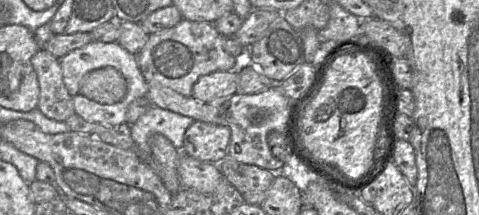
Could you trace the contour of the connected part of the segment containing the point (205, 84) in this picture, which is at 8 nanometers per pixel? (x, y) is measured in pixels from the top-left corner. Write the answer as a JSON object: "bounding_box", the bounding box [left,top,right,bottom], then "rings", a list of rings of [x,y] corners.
{"bounding_box":[192,71,238,102],"rings":[[[216,71],[201,76],[193,86],[192,97],[202,102],[226,99],[238,93],[238,71]]]}

